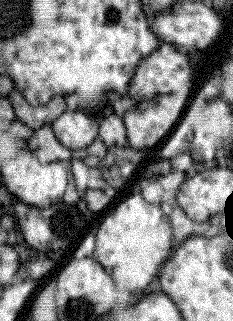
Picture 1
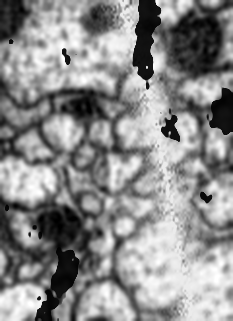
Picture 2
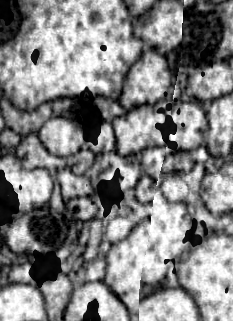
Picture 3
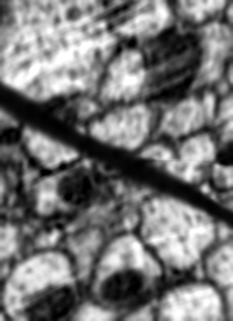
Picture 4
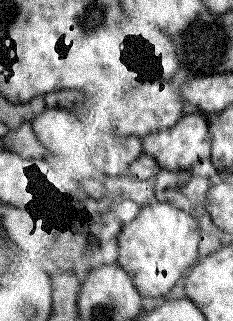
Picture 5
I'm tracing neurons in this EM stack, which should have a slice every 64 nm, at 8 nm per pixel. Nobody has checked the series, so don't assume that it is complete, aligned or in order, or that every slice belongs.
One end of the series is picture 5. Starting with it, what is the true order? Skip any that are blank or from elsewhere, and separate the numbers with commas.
5, 2, 1, 3, 4

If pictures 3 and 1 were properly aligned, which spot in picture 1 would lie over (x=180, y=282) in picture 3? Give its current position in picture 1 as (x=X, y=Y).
(x=162, y=287)

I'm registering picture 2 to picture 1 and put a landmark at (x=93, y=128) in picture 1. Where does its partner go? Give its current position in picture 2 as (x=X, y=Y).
(x=81, y=130)

